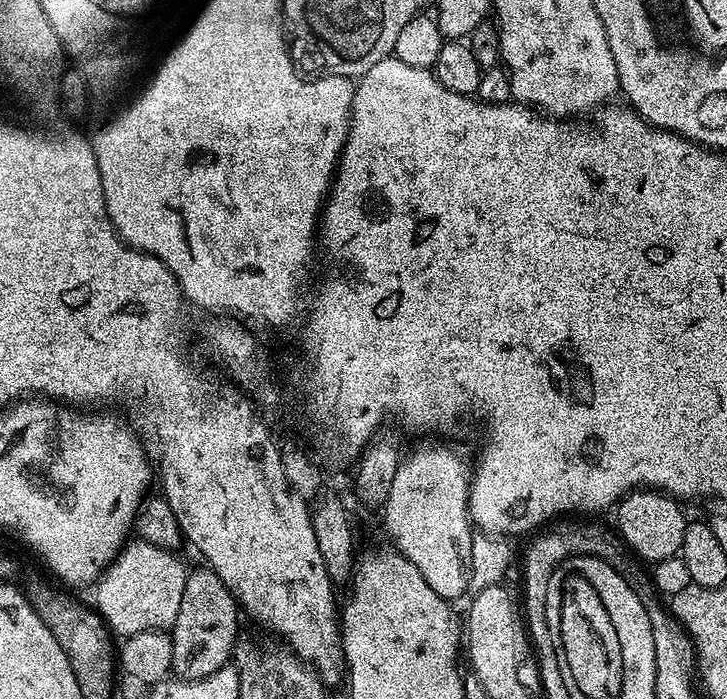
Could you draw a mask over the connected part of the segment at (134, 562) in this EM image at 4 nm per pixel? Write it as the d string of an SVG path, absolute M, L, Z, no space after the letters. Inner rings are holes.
M136 540L125 545L112 561L111 567L105 569L97 583L94 602L97 611L115 635L123 638L143 630L163 631L176 621L188 573L187 566L176 555L169 549Z

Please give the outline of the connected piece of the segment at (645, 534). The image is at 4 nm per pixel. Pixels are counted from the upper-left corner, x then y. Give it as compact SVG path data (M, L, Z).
M655 490L629 492L614 508L617 524L615 527L618 529L619 539L641 561L644 559L648 560L647 562L655 562L677 555L682 546L682 534L686 534L686 526L689 523L680 508L683 508L681 501L663 492Z

